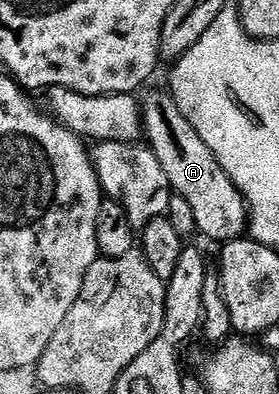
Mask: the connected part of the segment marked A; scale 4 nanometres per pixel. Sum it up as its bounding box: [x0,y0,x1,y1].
[143,94,251,244]

